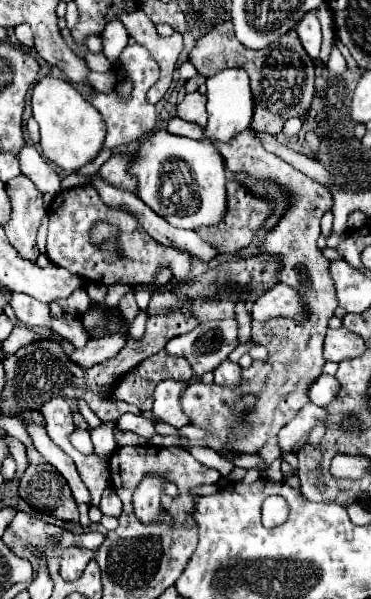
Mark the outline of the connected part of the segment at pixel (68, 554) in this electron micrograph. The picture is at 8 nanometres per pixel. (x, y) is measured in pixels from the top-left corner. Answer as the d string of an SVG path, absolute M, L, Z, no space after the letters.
M69 547L61 555L61 575L63 579L79 579L87 561L91 559L91 553L87 553L81 547Z

